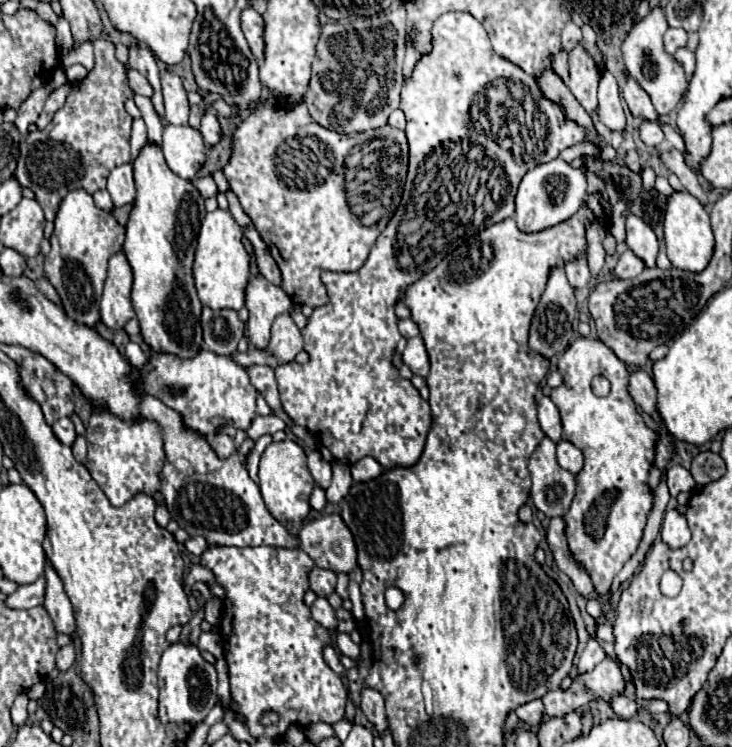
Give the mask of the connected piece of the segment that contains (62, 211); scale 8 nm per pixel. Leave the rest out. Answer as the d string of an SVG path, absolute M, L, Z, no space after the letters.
M85 188L69 190L61 200L55 216L55 230L51 236L51 252L45 256L47 280L61 296L67 316L79 324L93 326L99 322L99 298L107 278L107 262L123 246L125 228L117 224L115 216L97 208L93 196Z

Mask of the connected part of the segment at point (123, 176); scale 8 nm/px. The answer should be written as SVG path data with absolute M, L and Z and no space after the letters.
M131 164L117 166L109 178L107 178L107 190L113 198L115 206L125 206L133 202L135 198L135 186L133 186L133 168Z

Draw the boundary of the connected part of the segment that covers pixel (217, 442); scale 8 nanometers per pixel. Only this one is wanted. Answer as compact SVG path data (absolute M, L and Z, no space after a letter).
M217 434L217 436L209 438L209 444L211 444L211 448L215 450L215 454L219 458L229 458L233 454L233 450L235 450L233 440L227 434Z

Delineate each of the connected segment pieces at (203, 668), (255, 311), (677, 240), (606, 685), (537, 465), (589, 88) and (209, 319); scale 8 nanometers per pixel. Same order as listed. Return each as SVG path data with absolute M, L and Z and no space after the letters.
M177 640L169 644L159 662L159 718L163 722L193 722L195 726L205 720L217 700L217 674L215 666L203 660L197 646Z
M263 276L251 278L245 294L247 294L245 306L249 308L249 322L247 322L249 342L255 348L265 350L269 346L273 320L279 314L289 312L293 308L293 302L281 286L271 284Z
M687 190L673 192L667 200L663 224L665 224L665 246L667 246L667 256L671 264L679 270L701 272L709 264L709 258L713 256L713 246L715 246L709 214L701 206L701 202L695 196L691 196Z
M605 658L593 670L577 674L573 678L571 688L567 690L549 690L545 694L543 704L549 716L565 716L579 706L587 706L593 700L611 702L615 694L625 690L625 678L617 660Z
M543 438L529 460L533 480L531 500L547 518L565 516L575 498L575 476L563 470L555 458L555 442Z
M579 40L577 46L569 50L569 76L565 84L575 96L575 100L589 114L597 110L599 80L601 80L601 68L593 60L593 56L585 50L583 40Z
M203 306L201 328L205 346L221 356L231 356L245 334L245 324L239 320L237 312L229 308L211 310L209 306Z

